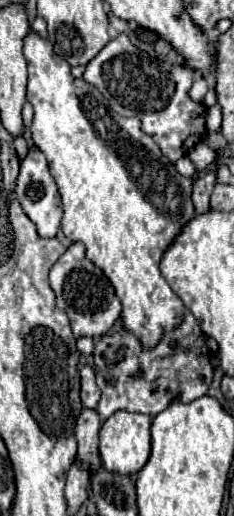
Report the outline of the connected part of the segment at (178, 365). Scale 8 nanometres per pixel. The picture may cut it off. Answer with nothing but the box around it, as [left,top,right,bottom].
[94,311,214,421]

